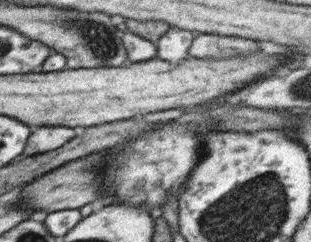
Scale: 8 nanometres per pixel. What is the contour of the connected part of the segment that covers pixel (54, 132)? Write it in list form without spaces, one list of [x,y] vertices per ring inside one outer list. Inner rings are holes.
[[[47,125],[31,129],[23,152],[27,157],[59,148],[76,136],[74,128],[65,125]]]

